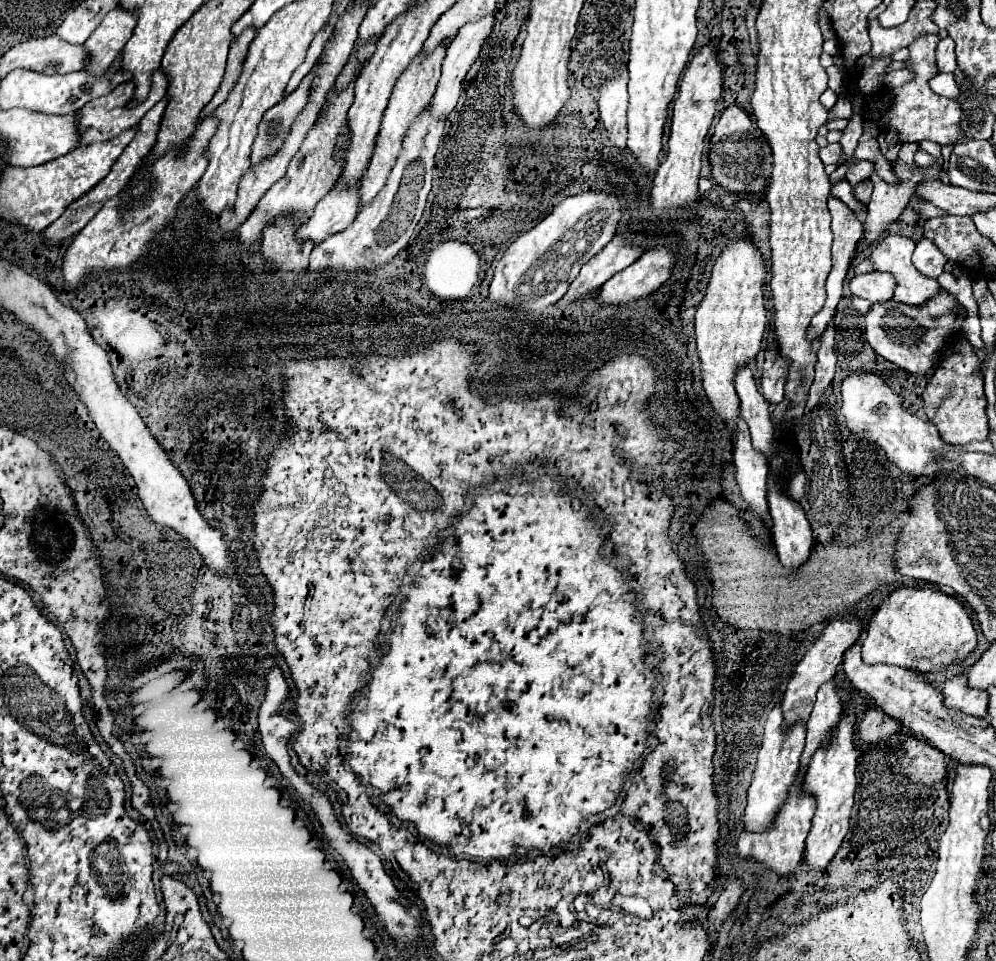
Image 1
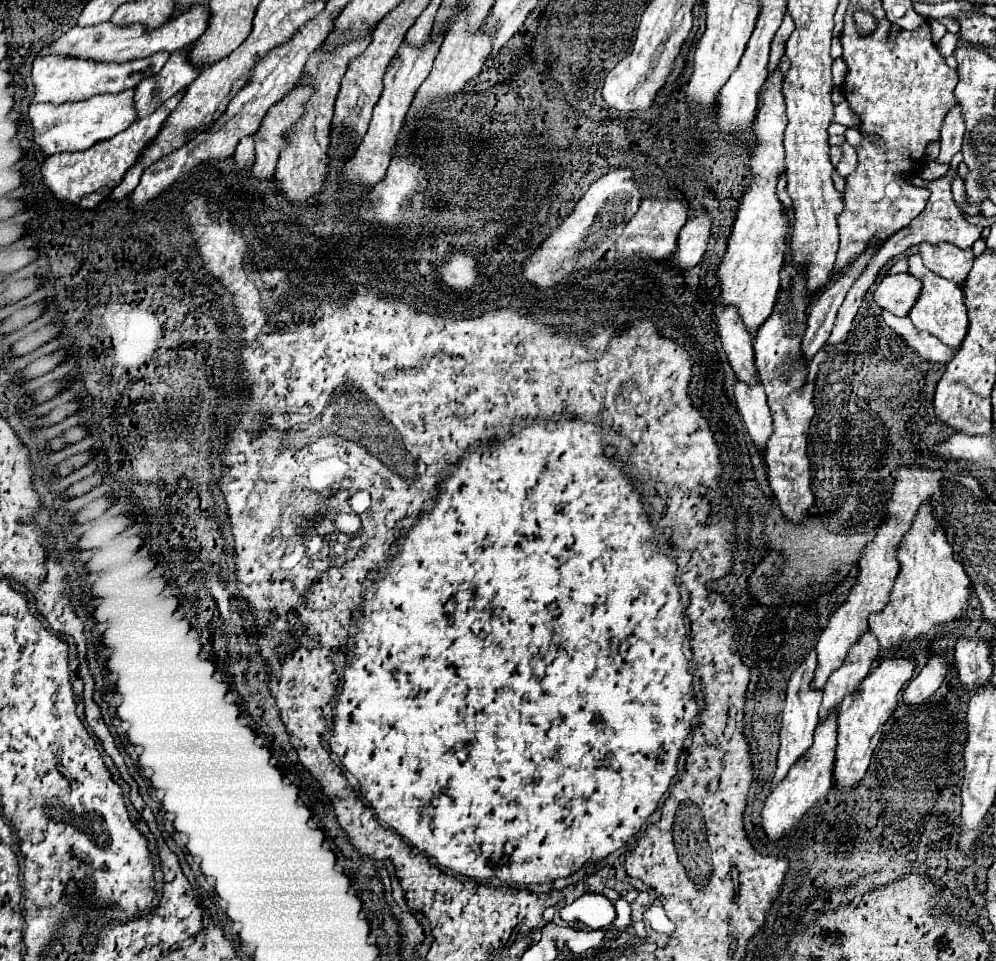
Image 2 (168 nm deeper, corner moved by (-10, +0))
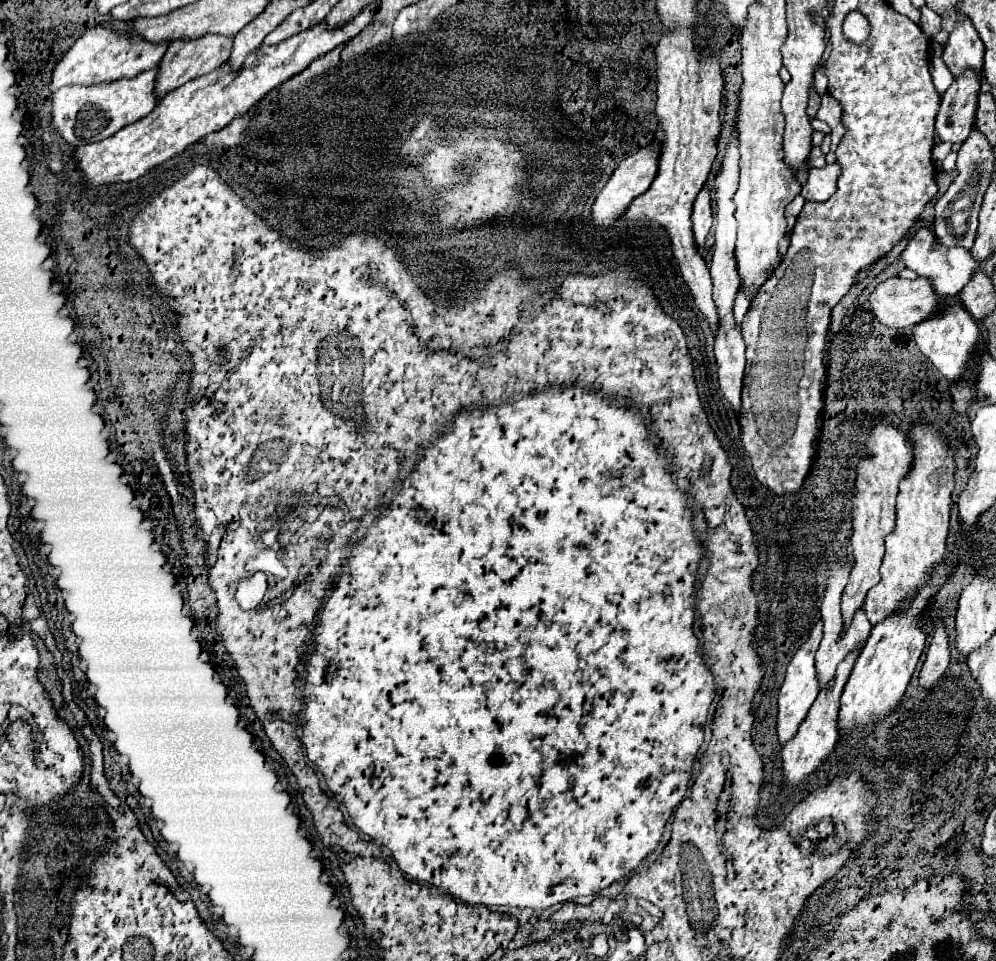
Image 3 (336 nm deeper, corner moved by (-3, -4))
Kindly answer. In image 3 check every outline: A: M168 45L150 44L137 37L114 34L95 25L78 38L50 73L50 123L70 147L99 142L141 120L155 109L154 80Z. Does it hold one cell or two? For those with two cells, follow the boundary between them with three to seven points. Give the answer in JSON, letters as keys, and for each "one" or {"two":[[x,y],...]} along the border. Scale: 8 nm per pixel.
{"A":{"two":[[157,67],[133,77],[122,77],[98,85],[65,85],[52,95]]}}

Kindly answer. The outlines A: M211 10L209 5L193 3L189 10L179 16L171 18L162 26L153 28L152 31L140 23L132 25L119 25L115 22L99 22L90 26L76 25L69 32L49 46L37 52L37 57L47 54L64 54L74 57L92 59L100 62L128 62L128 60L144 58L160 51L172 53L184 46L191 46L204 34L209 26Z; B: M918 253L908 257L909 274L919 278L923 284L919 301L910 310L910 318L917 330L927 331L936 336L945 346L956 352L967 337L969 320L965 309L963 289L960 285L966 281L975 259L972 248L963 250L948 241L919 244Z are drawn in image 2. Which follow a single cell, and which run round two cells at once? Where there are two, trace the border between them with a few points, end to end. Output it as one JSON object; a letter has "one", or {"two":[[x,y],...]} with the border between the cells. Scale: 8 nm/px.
{"A":"one","B":{"two":[[918,253],[922,262],[929,269],[942,277],[951,279],[959,285]]}}

